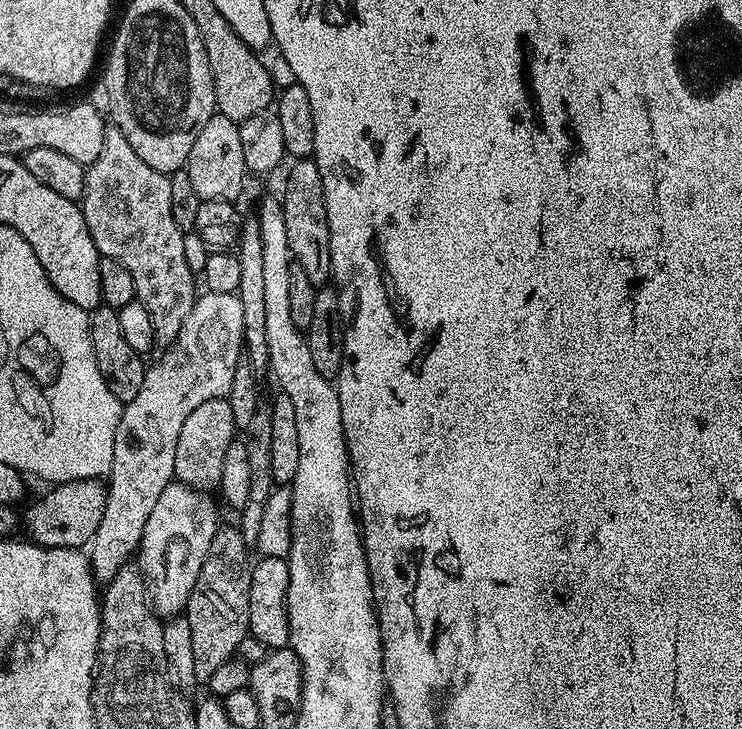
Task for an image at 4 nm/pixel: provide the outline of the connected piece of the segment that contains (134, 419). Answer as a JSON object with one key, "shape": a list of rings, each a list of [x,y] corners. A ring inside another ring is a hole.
{"shape":[[[205,291],[203,294],[197,295],[196,305],[190,310],[190,314],[186,314],[186,322],[182,322],[182,330],[178,334],[178,338],[173,344],[167,345],[163,349],[164,352],[160,356],[160,360],[156,360],[147,365],[142,378],[142,390],[138,390],[138,394],[134,394],[134,398],[130,398],[120,409],[120,421],[118,422],[118,430],[114,430],[114,462],[112,469],[108,471],[106,477],[106,487],[108,489],[108,497],[106,498],[106,510],[102,510],[102,522],[98,522],[98,530],[94,534],[90,551],[88,552],[88,561],[92,564],[92,577],[101,585],[107,586],[110,581],[118,574],[118,570],[122,570],[122,566],[129,563],[128,556],[137,551],[142,538],[142,530],[146,530],[146,521],[150,519],[150,513],[154,510],[154,505],[158,502],[158,497],[162,494],[162,490],[166,490],[166,486],[173,483],[174,480],[174,450],[178,450],[178,434],[182,434],[182,422],[186,422],[186,418],[190,418],[193,410],[198,410],[198,406],[202,406],[202,402],[210,402],[211,400],[223,400],[230,394],[230,388],[234,386],[234,374],[238,370],[238,366],[242,362],[245,355],[244,347],[244,323],[242,322],[242,302],[237,293],[230,294],[214,294]]]}

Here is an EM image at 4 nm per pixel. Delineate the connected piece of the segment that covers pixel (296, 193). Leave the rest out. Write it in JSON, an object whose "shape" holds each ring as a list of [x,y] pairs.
{"shape":[[[300,158],[288,172],[288,181],[284,184],[284,217],[286,218],[286,238],[290,238],[290,250],[295,264],[302,266],[310,277],[310,282],[317,286],[324,286],[332,280],[332,259],[330,258],[330,226],[326,218],[326,202],[322,190],[322,174],[318,170],[315,159]]]}

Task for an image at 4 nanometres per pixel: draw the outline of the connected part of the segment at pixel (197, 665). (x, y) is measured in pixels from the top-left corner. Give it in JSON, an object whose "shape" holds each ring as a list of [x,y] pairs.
{"shape":[[[220,527],[214,534],[214,542],[210,542],[210,550],[206,554],[206,562],[202,562],[198,582],[194,582],[194,590],[188,599],[186,615],[190,622],[190,638],[194,645],[194,674],[197,681],[207,682],[225,662],[233,659],[240,651],[242,638],[250,634],[248,619],[250,618],[250,578],[253,561],[248,560],[248,552],[250,552],[250,546],[244,541],[239,527]]]}

